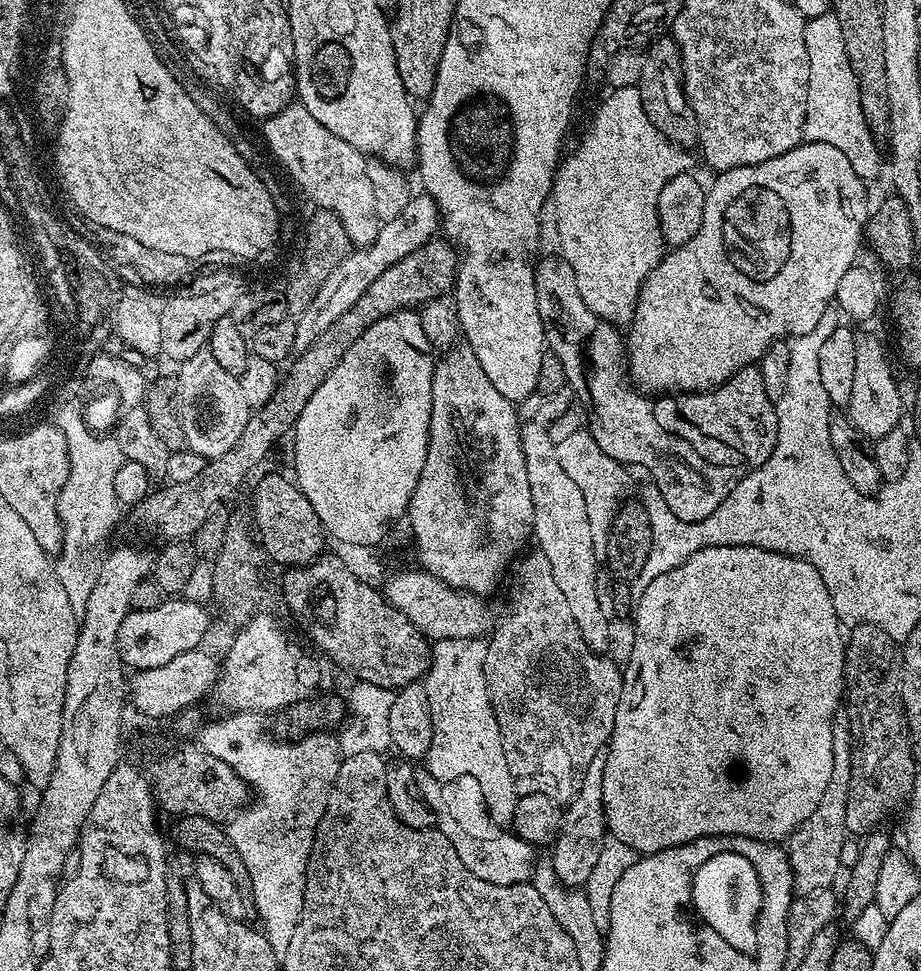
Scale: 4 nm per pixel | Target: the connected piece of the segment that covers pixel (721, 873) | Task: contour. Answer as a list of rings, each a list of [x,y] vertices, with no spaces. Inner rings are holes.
[[[719,852],[704,862],[692,879],[692,902],[699,919],[726,938],[734,950],[749,954],[755,953],[760,944],[756,919],[760,916],[760,907],[766,903],[762,876],[756,873],[752,862],[737,852]]]

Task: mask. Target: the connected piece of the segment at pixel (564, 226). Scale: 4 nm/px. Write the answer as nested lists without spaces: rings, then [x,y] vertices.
[[[639,87],[613,88],[600,104],[584,141],[572,157],[559,165],[550,197],[556,207],[556,236],[560,239],[559,255],[570,262],[578,278],[578,294],[591,312],[608,324],[628,326],[636,315],[636,300],[644,279],[658,267],[666,255],[664,235],[658,222],[658,194],[670,178],[689,171],[693,166],[691,151],[671,144],[646,118]]]

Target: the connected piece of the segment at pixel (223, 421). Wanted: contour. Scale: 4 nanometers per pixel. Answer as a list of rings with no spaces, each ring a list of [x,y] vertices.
[[[206,350],[183,361],[179,368],[180,373],[175,373],[174,376],[174,391],[178,401],[186,448],[193,451],[194,454],[204,456],[207,461],[218,458],[222,454],[226,454],[226,450],[230,450],[230,446],[234,446],[238,442],[238,438],[242,438],[250,415],[250,401],[242,398],[242,386],[239,379],[227,373],[222,366],[218,366],[218,362],[214,362],[214,358]]]

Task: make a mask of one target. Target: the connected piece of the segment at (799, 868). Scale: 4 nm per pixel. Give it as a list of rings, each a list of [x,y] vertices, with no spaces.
[[[841,710],[836,713],[832,720],[832,749],[834,750],[834,770],[830,774],[830,783],[826,785],[826,794],[822,794],[822,802],[818,802],[818,807],[814,809],[814,814],[798,826],[791,836],[787,837],[786,855],[788,857],[788,867],[790,869],[790,884],[796,888],[800,896],[818,894],[818,890],[829,890],[833,887],[832,883],[836,880],[836,875],[842,872],[839,862],[843,840],[848,832],[846,826],[846,798],[850,790],[850,774],[852,773],[852,729],[848,727],[848,713]]]

